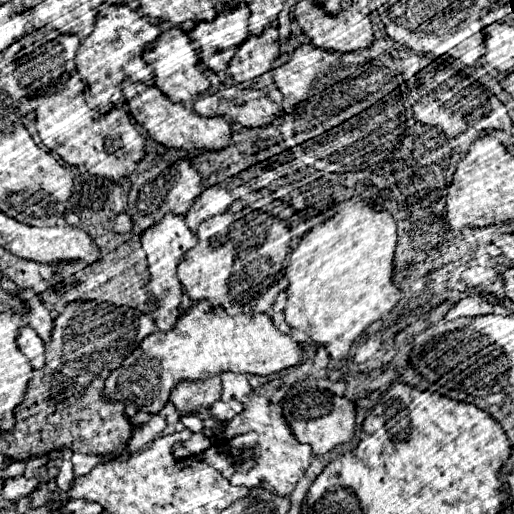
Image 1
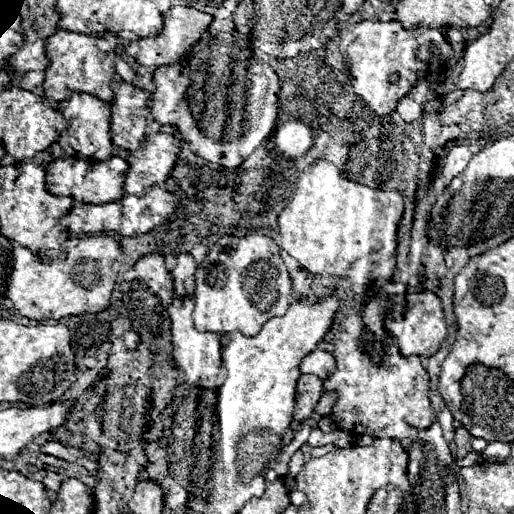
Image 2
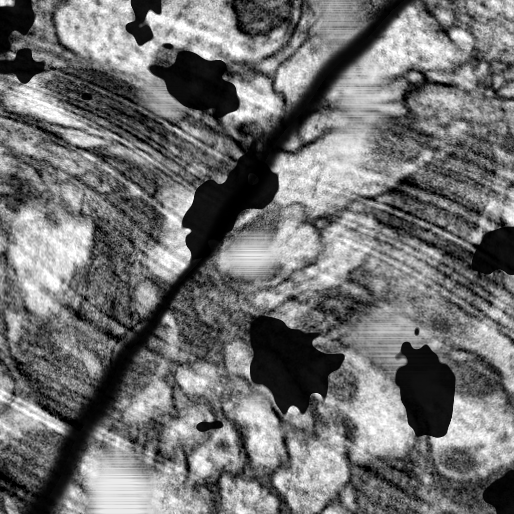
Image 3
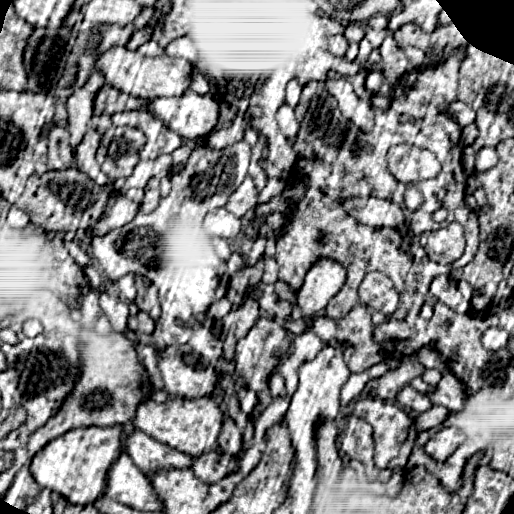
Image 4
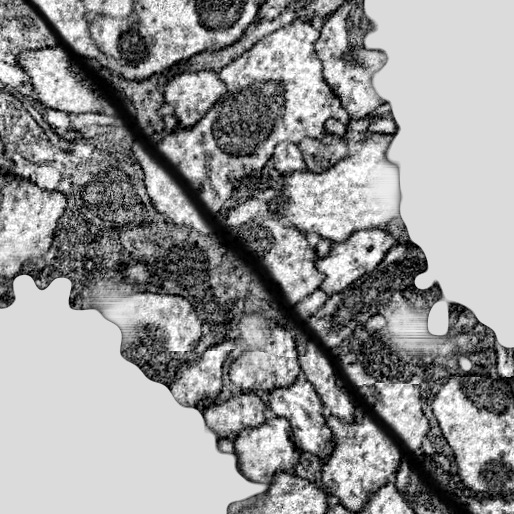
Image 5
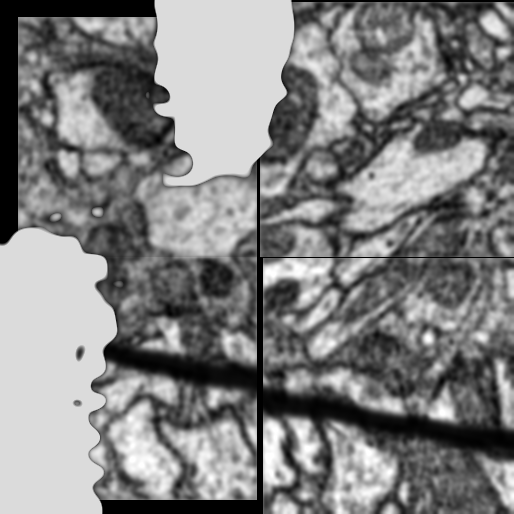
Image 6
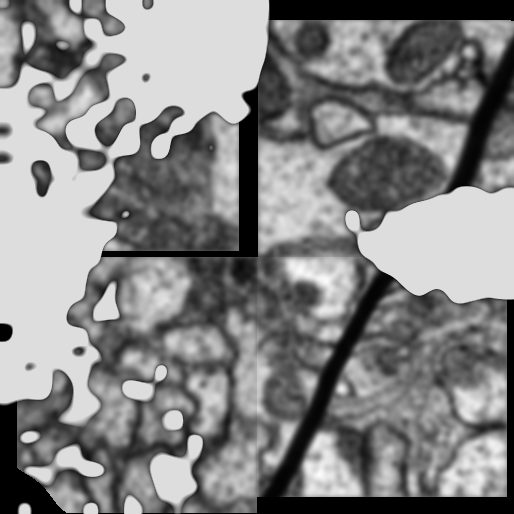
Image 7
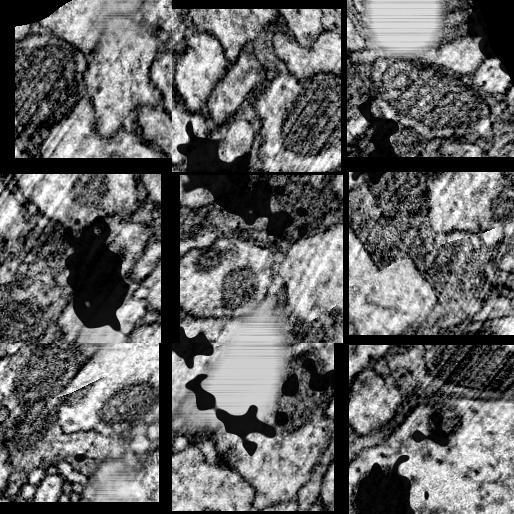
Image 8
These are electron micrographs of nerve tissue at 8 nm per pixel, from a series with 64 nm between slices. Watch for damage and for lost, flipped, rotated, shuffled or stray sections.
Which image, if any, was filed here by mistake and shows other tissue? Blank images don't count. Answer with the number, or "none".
4

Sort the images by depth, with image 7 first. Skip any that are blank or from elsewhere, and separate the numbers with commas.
7, 6, 5, 8, 2, 3, 1

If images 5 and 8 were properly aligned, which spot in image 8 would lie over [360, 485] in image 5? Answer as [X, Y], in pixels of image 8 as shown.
[120, 45]

